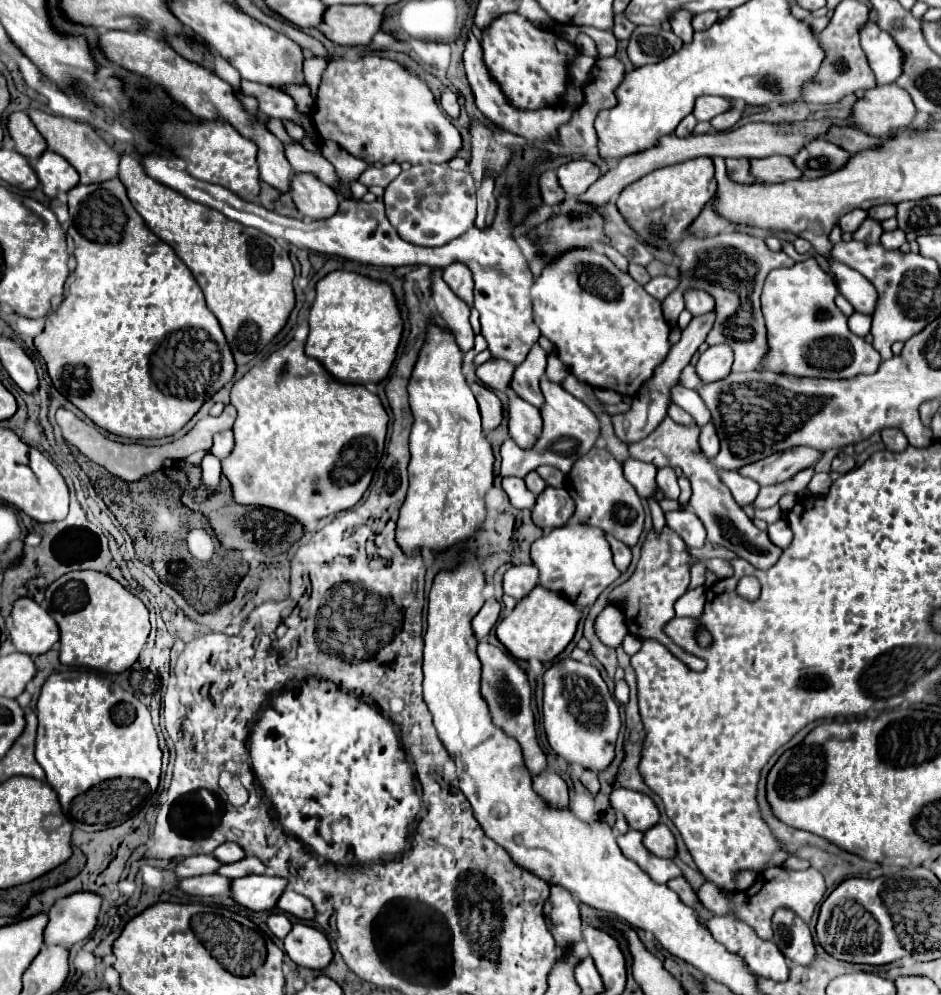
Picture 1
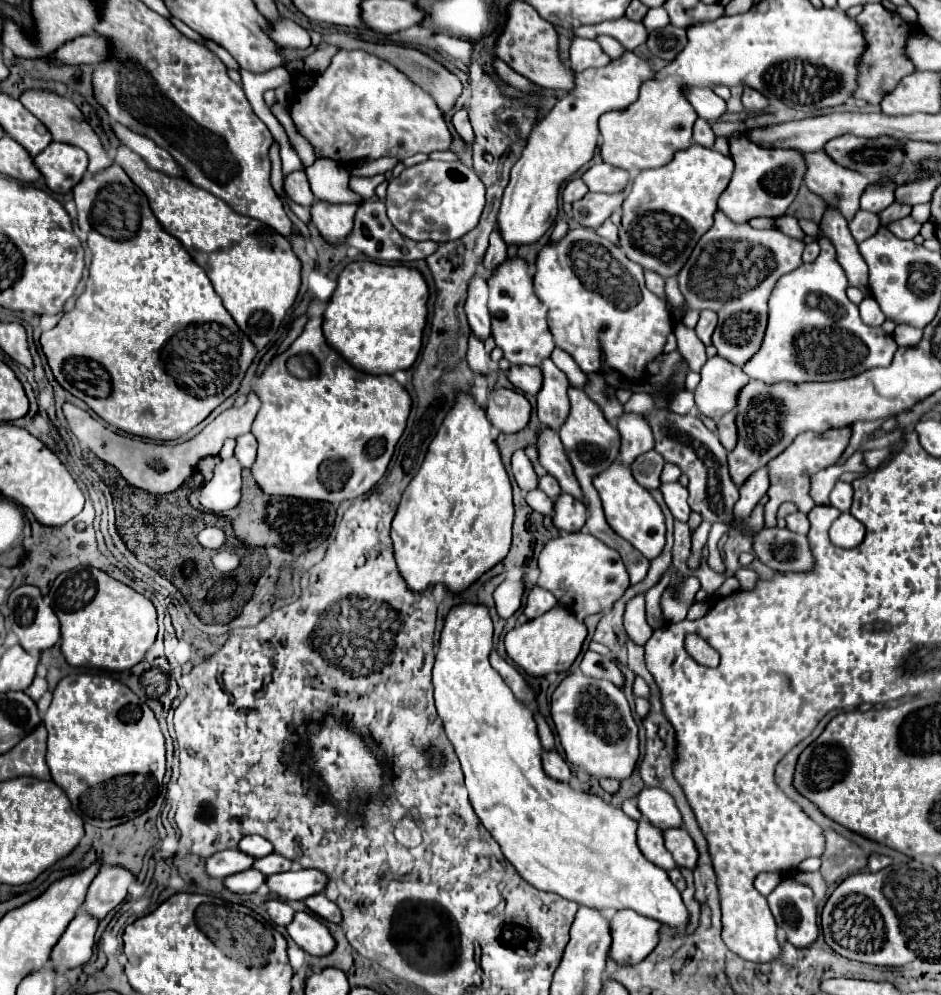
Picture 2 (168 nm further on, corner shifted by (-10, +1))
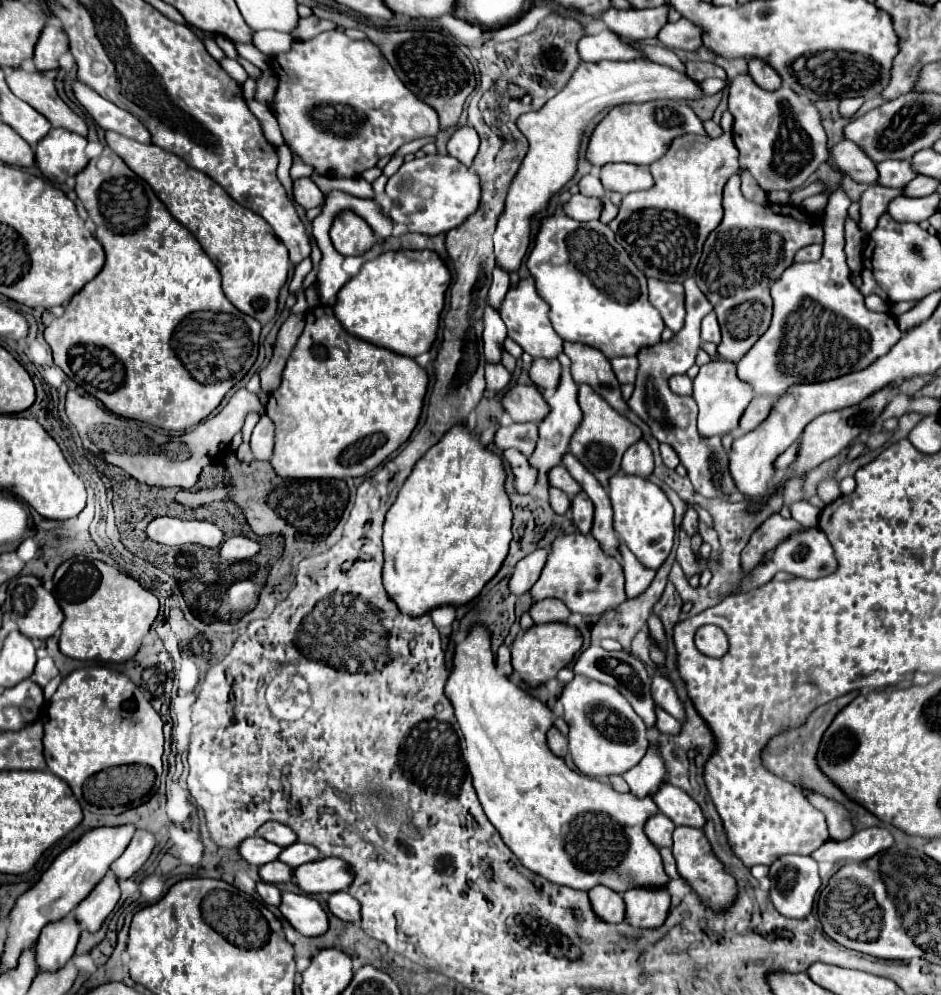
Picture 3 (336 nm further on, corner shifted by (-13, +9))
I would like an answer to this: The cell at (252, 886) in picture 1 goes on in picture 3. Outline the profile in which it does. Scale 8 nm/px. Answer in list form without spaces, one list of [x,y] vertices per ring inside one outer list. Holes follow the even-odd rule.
[[[339,857],[319,859],[295,869],[299,887],[305,893],[337,893],[353,883],[351,867]]]

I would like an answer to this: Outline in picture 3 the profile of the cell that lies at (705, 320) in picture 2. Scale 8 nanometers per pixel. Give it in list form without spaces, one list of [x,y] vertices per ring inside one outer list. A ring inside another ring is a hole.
[[[709,313],[709,315],[703,319],[703,323],[701,323],[701,339],[719,345],[721,333],[719,333],[719,325],[717,325],[715,313]]]

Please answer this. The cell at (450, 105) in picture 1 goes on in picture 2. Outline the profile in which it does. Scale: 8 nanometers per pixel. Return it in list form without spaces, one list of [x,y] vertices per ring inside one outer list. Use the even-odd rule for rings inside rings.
[[[458,109],[458,111],[454,113],[454,117],[452,117],[452,123],[454,123],[456,131],[458,131],[466,141],[472,141],[472,139],[474,139],[474,133],[472,133],[472,127],[470,127],[466,109]]]

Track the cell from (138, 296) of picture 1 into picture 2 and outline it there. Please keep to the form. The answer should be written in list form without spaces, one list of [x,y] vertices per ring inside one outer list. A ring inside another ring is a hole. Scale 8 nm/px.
[[[114,163],[112,167],[108,167],[108,171],[100,171],[98,175],[86,175],[72,189],[72,195],[74,195],[76,209],[78,209],[78,229],[84,233],[86,243],[92,251],[92,265],[88,271],[86,291],[76,299],[74,309],[64,313],[60,317],[58,325],[52,331],[42,333],[42,337],[40,337],[42,351],[48,359],[48,365],[54,373],[56,381],[68,393],[82,399],[98,417],[102,417],[112,427],[116,427],[124,433],[154,439],[154,441],[178,439],[178,437],[186,435],[190,429],[194,429],[200,421],[204,421],[224,399],[228,399],[240,387],[240,381],[242,381],[246,369],[250,367],[250,363],[256,355],[256,349],[250,343],[250,339],[246,339],[246,335],[242,335],[240,327],[234,323],[230,313],[224,309],[222,299],[216,295],[210,279],[204,273],[204,269],[194,263],[194,259],[188,255],[188,251],[182,247],[182,243],[176,237],[168,235],[162,229],[162,225],[158,223],[158,219],[152,215],[152,211],[148,207],[146,195],[130,181],[130,177],[126,175],[126,171],[120,165]]]

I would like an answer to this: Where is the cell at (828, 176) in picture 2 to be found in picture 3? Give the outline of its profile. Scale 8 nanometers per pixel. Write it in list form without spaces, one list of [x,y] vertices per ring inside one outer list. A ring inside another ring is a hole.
[[[847,139],[833,147],[829,163],[839,171],[849,173],[857,183],[873,183],[879,177],[873,159],[859,145]]]

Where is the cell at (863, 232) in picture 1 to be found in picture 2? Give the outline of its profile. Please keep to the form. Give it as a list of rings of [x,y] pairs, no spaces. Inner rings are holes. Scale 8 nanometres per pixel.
[[[892,203],[890,207],[886,207],[886,211],[882,211],[878,217],[880,217],[880,225],[882,227],[888,227],[890,223],[898,221],[898,219],[904,219],[910,215],[910,209],[912,207],[904,207],[902,203]]]

